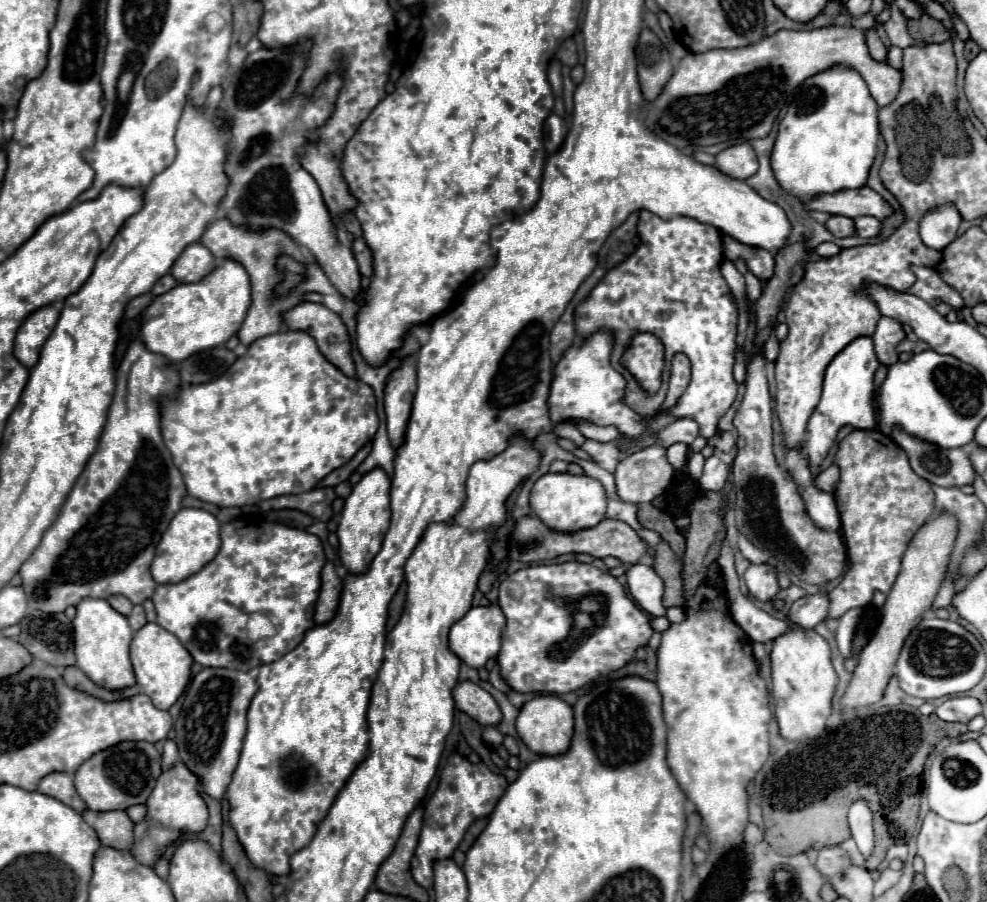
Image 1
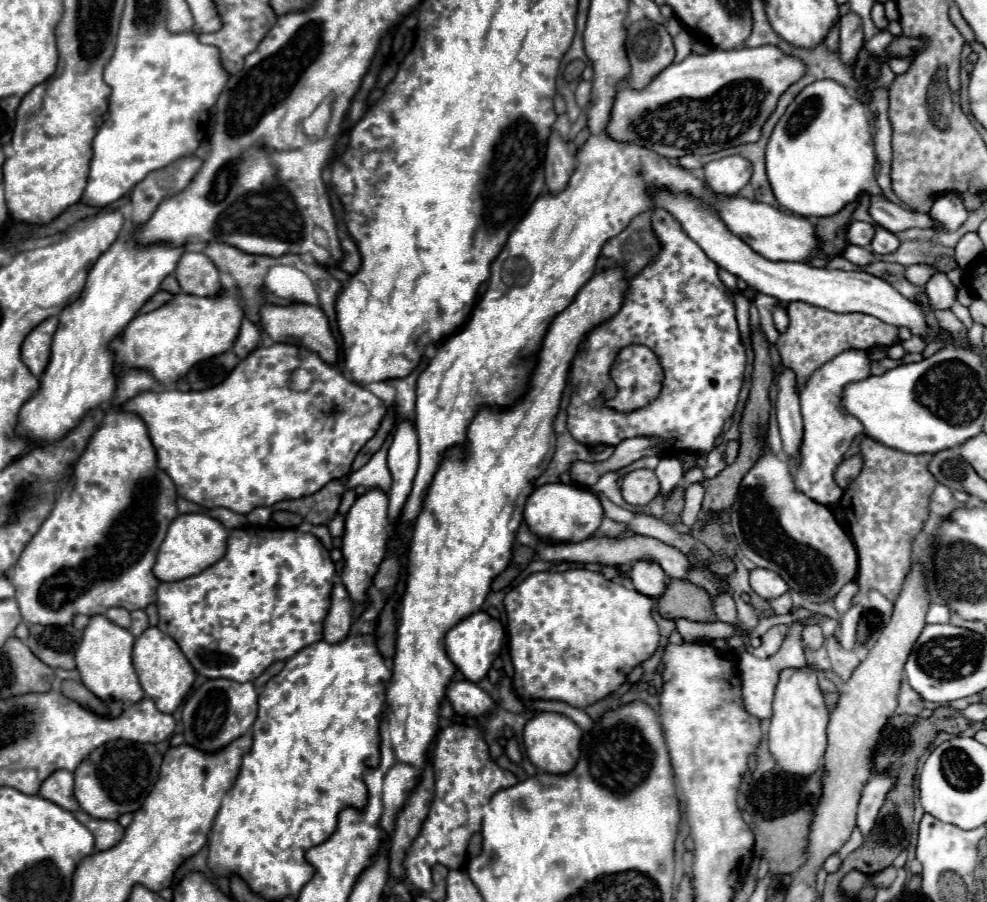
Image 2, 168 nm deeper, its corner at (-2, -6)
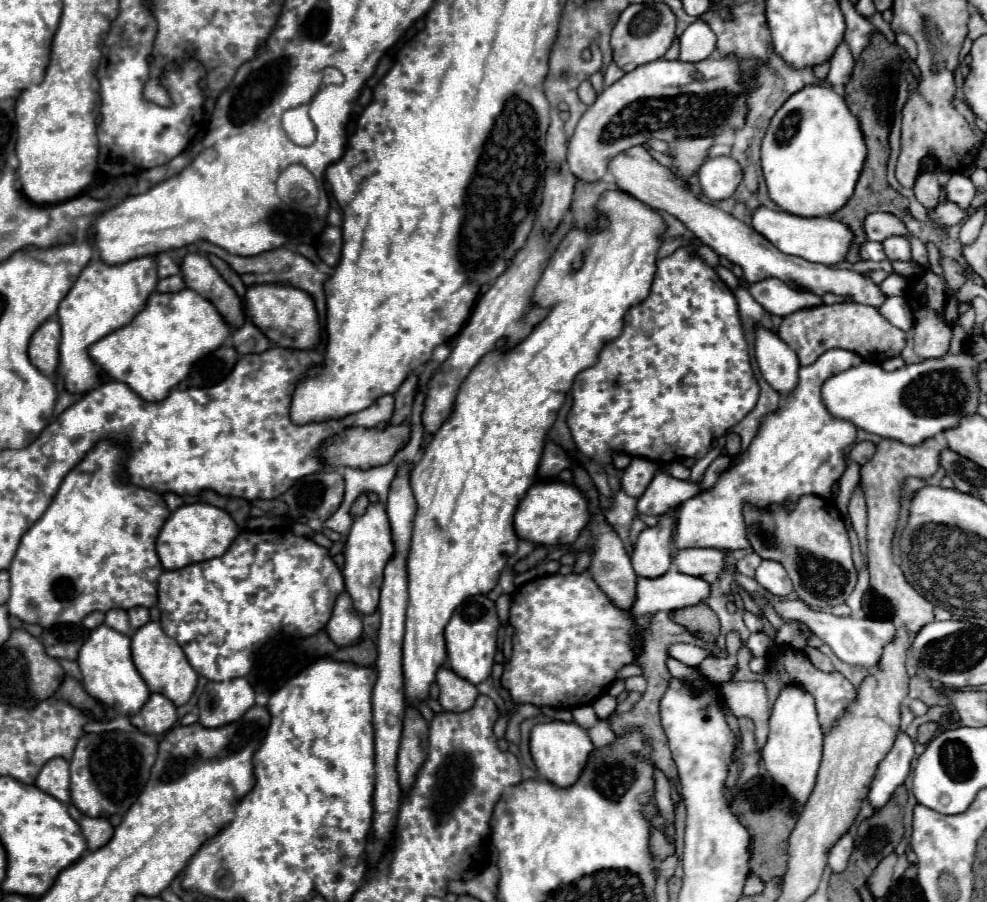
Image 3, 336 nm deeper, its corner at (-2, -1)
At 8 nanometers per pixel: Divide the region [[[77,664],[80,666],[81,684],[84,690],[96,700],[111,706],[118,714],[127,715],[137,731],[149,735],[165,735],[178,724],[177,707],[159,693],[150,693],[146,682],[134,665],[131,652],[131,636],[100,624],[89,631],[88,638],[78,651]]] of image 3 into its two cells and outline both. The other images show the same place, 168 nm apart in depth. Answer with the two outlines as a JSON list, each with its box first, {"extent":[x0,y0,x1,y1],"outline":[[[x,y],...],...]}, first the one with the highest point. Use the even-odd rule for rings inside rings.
[{"extent":[77,624,151,714],"outline":[[[100,624],[89,631],[88,638],[78,651],[77,664],[80,666],[81,684],[84,690],[96,700],[111,706],[118,714],[136,714],[151,696],[144,679],[136,670],[131,652],[131,636]]]},{"extent":[127,693,178,735],"outline":[[[151,693],[142,709],[136,714],[127,715],[137,731],[149,735],[165,735],[178,724],[177,707],[159,693]]]}]

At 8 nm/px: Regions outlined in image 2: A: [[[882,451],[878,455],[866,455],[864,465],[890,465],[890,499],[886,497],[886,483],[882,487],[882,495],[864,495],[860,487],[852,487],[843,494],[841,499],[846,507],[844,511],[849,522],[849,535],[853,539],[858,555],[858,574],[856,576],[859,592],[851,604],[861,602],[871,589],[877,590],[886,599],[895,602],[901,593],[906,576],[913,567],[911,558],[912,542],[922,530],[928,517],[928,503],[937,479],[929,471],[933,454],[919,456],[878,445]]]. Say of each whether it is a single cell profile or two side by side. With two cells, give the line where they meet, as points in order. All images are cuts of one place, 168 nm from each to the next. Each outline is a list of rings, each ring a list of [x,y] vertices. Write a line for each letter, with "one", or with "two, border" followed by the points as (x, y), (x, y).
A: one

